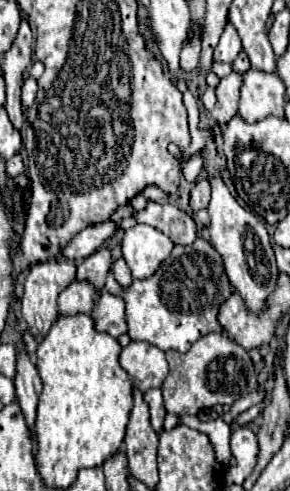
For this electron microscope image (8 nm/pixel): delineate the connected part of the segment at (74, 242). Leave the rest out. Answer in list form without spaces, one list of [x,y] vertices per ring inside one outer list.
[[[101,222],[101,224],[87,226],[85,230],[81,230],[75,238],[71,238],[67,242],[67,246],[61,250],[61,254],[69,260],[81,262],[85,256],[99,250],[103,246],[103,242],[107,238],[111,238],[113,234],[115,234],[115,222]]]

